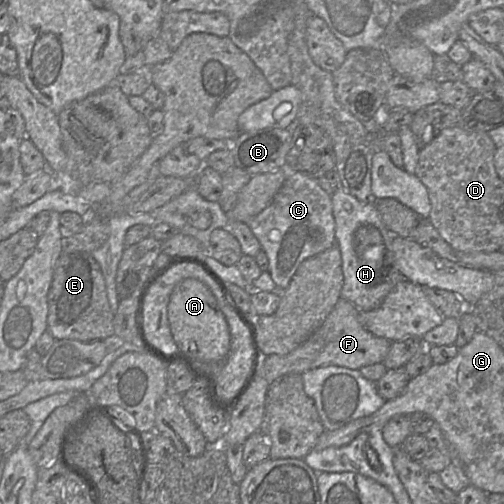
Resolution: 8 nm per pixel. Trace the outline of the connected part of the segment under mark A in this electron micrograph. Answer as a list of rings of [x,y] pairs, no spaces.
[[[188,278],[173,289],[167,308],[168,321],[178,352],[196,367],[222,363],[230,351],[230,331],[225,316],[210,289],[197,279]]]

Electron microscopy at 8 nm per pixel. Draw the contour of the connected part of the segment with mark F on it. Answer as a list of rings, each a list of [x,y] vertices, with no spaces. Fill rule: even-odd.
[[[340,298],[323,324],[301,345],[286,355],[262,356],[257,375],[270,384],[286,374],[303,374],[326,366],[340,366],[360,370],[364,366],[383,363],[391,343],[367,331],[359,322],[360,310],[346,299]]]

